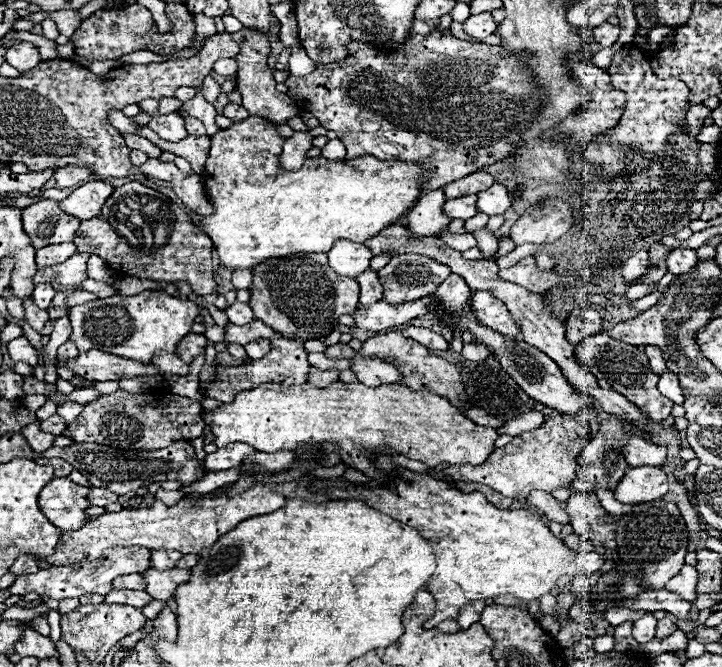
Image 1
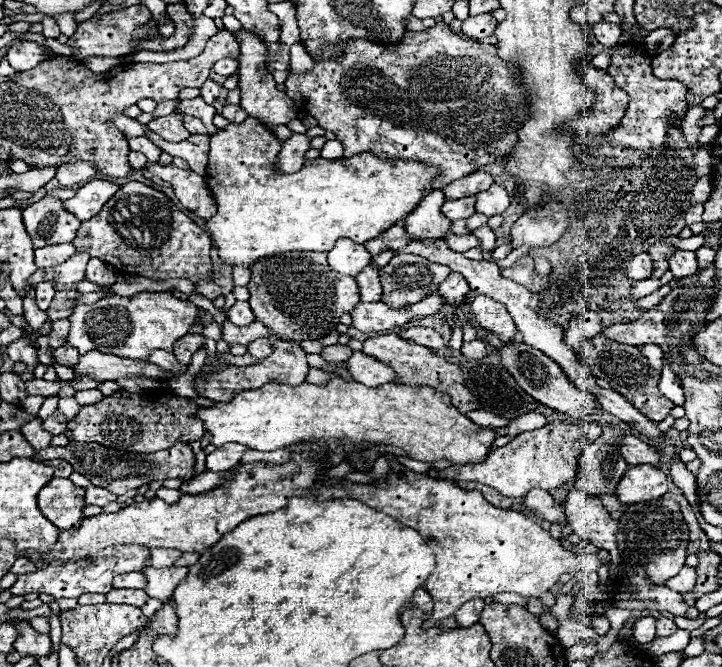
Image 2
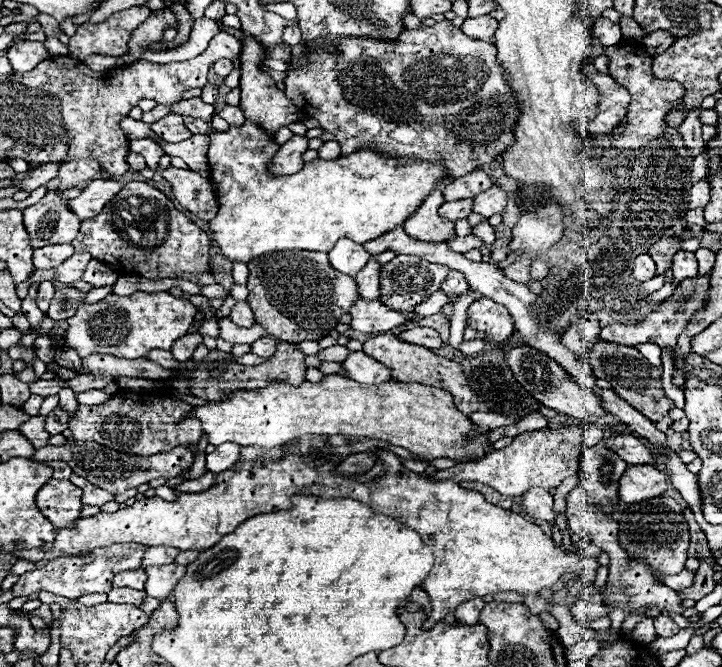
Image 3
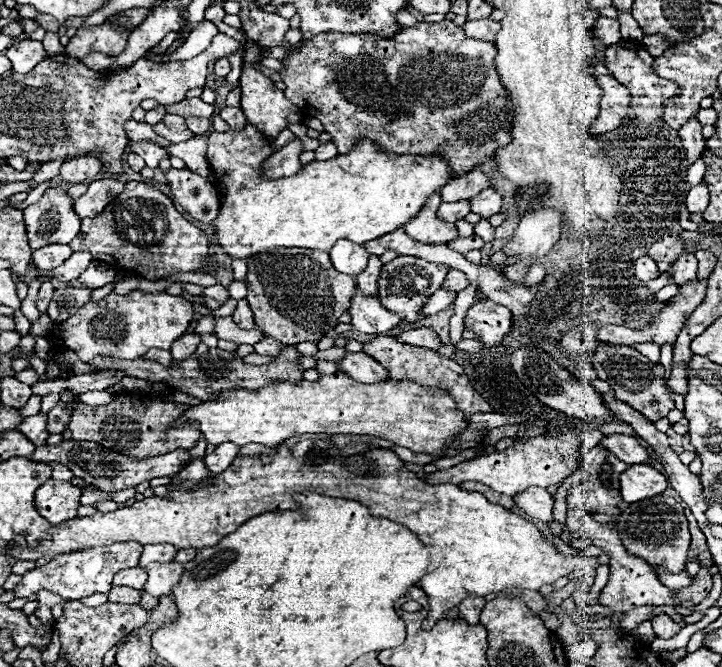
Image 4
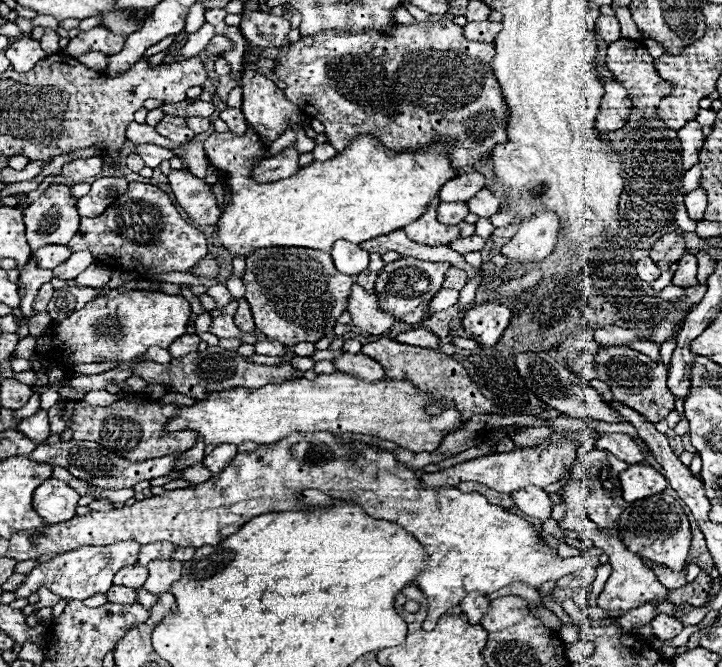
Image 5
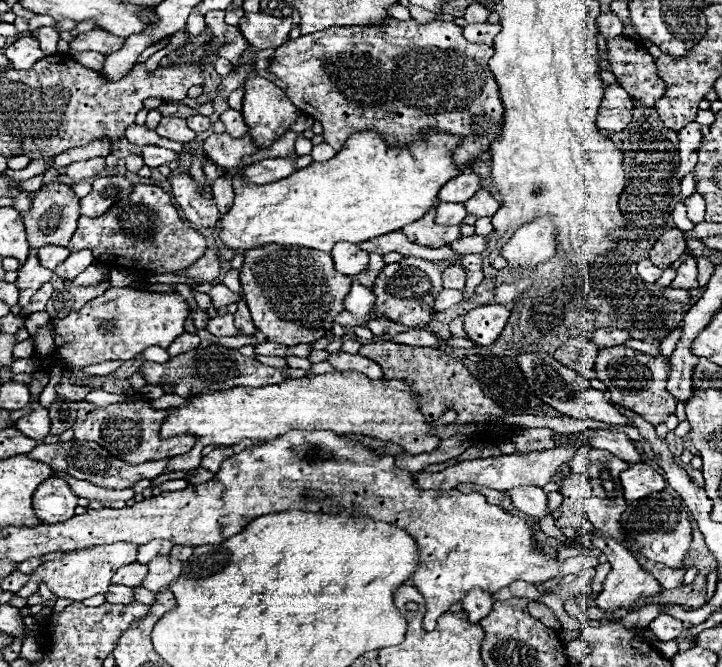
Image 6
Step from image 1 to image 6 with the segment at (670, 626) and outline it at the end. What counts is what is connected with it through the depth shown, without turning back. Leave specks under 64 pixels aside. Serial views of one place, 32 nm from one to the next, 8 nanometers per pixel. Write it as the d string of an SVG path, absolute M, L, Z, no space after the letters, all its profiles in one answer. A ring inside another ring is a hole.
M660 614L656 620L650 622L648 628L656 634L658 640L674 640L682 632L684 624L680 620L676 620L676 618L668 616L668 614Z

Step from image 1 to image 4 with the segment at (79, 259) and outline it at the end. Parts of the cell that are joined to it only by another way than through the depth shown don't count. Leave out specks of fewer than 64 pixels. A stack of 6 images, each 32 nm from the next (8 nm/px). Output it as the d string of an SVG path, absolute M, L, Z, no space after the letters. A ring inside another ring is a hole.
M78 252L78 254L72 254L62 266L50 270L50 274L52 274L52 278L58 278L62 282L72 282L88 268L90 262L92 262L90 252Z

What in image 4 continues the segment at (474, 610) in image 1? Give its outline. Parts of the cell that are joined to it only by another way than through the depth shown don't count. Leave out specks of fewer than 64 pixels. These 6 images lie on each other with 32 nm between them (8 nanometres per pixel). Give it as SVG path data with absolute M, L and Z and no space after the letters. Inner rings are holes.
M468 596L458 608L460 608L460 618L464 618L468 624L478 624L480 614L486 606L486 600L482 596Z

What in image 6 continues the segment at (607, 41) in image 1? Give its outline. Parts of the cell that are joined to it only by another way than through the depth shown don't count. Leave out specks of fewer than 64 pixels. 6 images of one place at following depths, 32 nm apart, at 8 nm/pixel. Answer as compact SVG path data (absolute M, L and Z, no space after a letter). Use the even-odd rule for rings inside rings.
M612 12L600 14L600 16L596 18L596 24L598 24L598 32L600 32L606 40L616 38L616 36L622 36L624 24L622 24L622 20L620 20L616 14L612 14Z

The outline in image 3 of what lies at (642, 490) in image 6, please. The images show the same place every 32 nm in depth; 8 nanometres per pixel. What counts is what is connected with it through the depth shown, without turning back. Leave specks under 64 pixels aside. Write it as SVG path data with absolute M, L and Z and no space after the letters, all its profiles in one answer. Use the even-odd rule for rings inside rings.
M650 464L630 466L620 478L620 500L634 504L646 498L656 498L668 488L666 476Z

